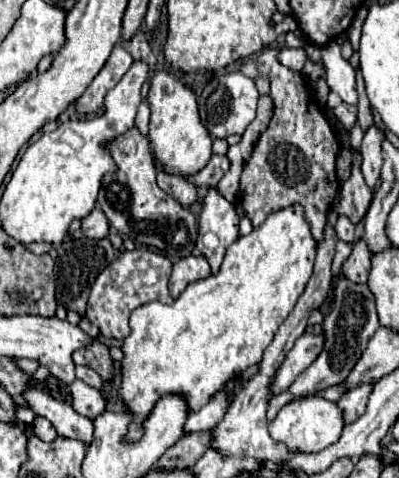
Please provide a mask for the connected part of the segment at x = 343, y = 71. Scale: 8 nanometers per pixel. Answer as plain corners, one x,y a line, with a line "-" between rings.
329,42
321,48
323,52
323,68
325,68
325,80
333,92
341,96
347,104
357,104
357,92
355,92
355,70
353,66
343,60
341,48
337,42

